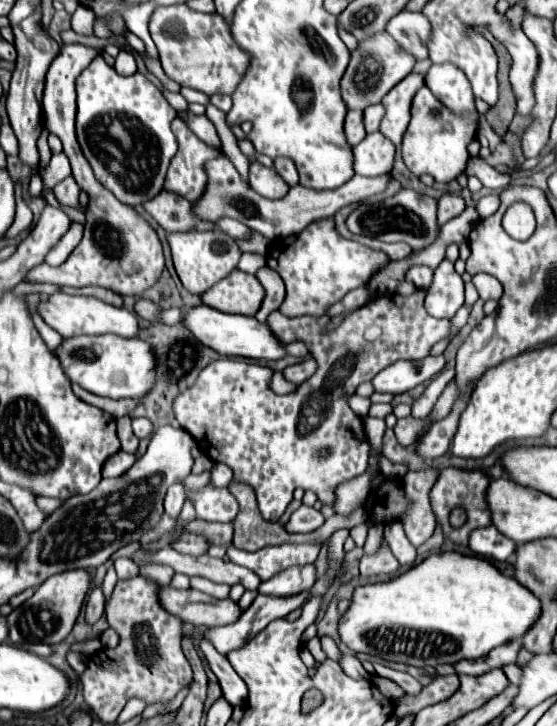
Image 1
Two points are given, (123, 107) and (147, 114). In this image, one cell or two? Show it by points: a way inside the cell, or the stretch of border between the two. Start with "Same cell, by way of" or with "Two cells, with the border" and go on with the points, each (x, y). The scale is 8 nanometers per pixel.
Same cell, by way of (135, 110)

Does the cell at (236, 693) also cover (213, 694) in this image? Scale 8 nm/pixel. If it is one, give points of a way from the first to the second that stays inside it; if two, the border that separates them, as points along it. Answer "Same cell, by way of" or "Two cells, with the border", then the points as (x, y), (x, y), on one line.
Two cells, with the border (200, 650), (206, 655), (212, 672), (216, 674), (216, 678), (220, 682), (223, 697)

